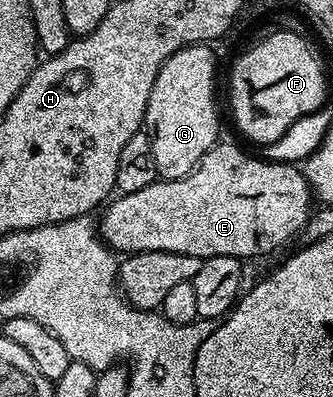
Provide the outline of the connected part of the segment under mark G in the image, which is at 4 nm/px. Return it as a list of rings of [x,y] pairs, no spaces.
[[[209,44],[184,46],[175,52],[159,68],[159,76],[155,76],[155,84],[151,88],[151,100],[147,100],[144,129],[151,140],[151,153],[155,155],[155,168],[158,179],[168,180],[182,178],[197,168],[199,160],[212,146],[219,141],[217,135],[217,98],[213,89],[217,86],[217,58],[213,55],[214,47]]]

